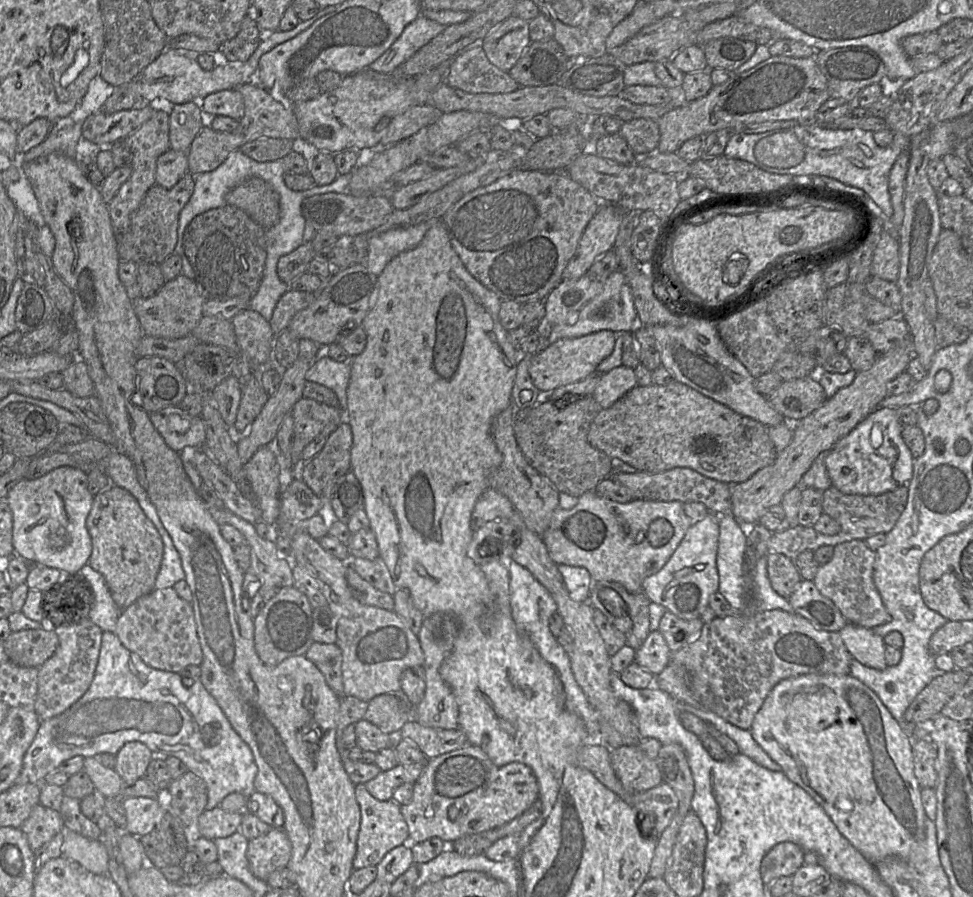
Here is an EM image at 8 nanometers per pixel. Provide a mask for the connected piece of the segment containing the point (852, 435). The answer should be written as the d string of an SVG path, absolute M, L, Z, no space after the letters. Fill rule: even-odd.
M878 408L842 437L825 463L832 486L845 494L880 495L907 486L913 476L914 458L902 438L903 424L897 408Z

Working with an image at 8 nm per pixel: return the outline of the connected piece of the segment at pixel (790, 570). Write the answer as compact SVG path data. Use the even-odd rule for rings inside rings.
M778 552L767 554L767 574L772 588L786 599L802 580L794 560Z

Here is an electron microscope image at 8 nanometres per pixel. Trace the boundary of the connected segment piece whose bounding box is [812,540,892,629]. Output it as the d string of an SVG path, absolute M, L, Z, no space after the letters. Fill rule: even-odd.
M865 541L843 542L834 546L832 558L820 565L812 580L820 593L834 602L848 623L869 629L892 620L874 583L875 559L876 551L871 550Z

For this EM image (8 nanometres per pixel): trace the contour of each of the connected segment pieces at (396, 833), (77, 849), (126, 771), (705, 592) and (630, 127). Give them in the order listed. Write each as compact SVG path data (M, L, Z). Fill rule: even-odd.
M364 784L355 785L355 798L360 808L360 828L353 869L377 866L392 849L409 844L408 826L401 814L401 806L392 799L379 801L372 797Z
M64 829L62 856L75 861L94 874L107 874L108 853L101 840L91 840L82 835Z
M129 742L118 751L115 757L114 770L125 783L135 782L145 777L147 767L154 754L142 742Z
M708 512L701 520L693 521L667 563L643 581L642 592L651 602L662 605L680 618L700 617L710 597L718 591L718 540L719 515Z
M639 118L623 123L618 132L635 155L656 151L660 140L657 120Z

